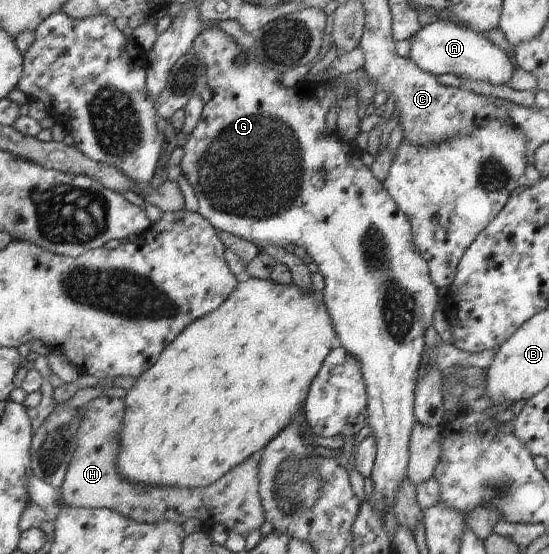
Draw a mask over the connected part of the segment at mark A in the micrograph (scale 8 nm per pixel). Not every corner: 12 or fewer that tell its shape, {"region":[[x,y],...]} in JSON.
{"region":[[453,21],[421,27],[410,59],[432,75],[509,84],[516,65]]}

